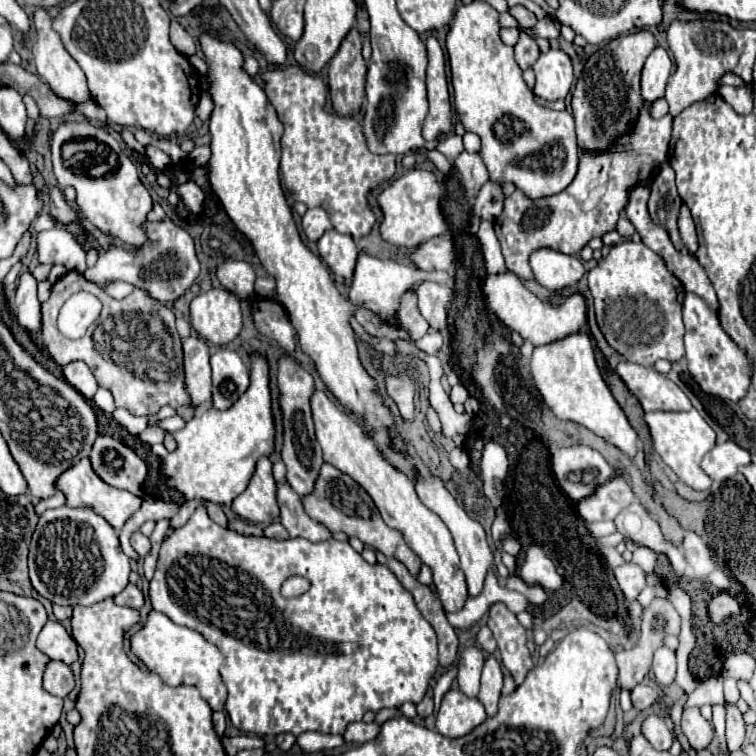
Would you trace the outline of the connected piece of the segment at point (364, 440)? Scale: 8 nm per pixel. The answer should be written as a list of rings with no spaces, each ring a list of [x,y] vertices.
[[[316,391],[310,401],[315,427],[316,440],[320,444],[323,460],[338,467],[342,473],[350,475],[356,483],[360,483],[368,495],[374,499],[384,523],[396,531],[400,531],[410,545],[410,549],[420,557],[420,561],[430,567],[434,577],[434,589],[438,599],[442,601],[446,611],[460,611],[468,599],[466,579],[460,571],[458,553],[454,549],[452,535],[442,519],[432,513],[416,495],[414,485],[404,477],[404,473],[396,471],[382,455],[382,445],[376,437],[366,437],[364,427],[350,415],[338,409],[326,393]]]

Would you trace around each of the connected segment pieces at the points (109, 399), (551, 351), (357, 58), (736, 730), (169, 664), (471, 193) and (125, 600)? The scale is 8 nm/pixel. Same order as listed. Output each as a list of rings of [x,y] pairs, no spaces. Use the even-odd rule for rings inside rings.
[[[100,387],[100,389],[96,391],[96,395],[94,395],[94,403],[96,403],[102,411],[106,411],[106,413],[112,413],[112,411],[116,409],[112,391],[108,391],[108,389],[104,389],[104,387]]]
[[[586,333],[570,335],[562,341],[536,347],[530,367],[532,367],[532,377],[534,377],[534,383],[540,391],[540,395],[544,397],[546,405],[552,409],[552,413],[558,419],[580,423],[622,451],[638,449],[638,445],[636,445],[638,433],[628,423],[618,401],[612,397],[612,393],[600,373],[600,367],[596,365],[592,341]]]
[[[352,27],[342,39],[338,53],[328,63],[330,99],[338,115],[352,115],[362,105],[366,85],[366,61],[360,49],[360,31]]]
[[[726,705],[726,741],[730,751],[744,747],[744,721],[736,705]]]
[[[150,611],[144,627],[130,637],[132,653],[154,673],[162,677],[166,685],[192,685],[200,691],[212,711],[222,711],[226,703],[226,687],[220,677],[220,665],[224,661],[216,645],[208,643],[198,631],[172,623],[164,613]]]
[[[462,151],[454,163],[458,167],[458,173],[462,177],[468,197],[476,197],[478,189],[488,181],[488,169],[486,169],[482,157],[478,153]]]
[[[128,585],[122,593],[118,593],[114,597],[114,603],[116,605],[122,605],[122,607],[132,607],[132,609],[140,609],[144,605],[144,595],[142,591],[136,587],[136,585]]]

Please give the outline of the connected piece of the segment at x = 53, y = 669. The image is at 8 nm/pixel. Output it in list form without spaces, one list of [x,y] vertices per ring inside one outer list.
[[[50,661],[44,673],[44,689],[56,697],[66,697],[74,689],[72,669],[60,661]]]

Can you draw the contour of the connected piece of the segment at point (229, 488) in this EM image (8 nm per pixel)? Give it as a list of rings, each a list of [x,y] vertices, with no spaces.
[[[254,353],[250,359],[250,387],[228,407],[228,411],[206,409],[196,413],[182,431],[172,433],[178,449],[162,461],[168,485],[176,487],[186,499],[204,499],[218,505],[230,505],[250,483],[256,461],[274,453],[276,427],[272,421],[270,369],[268,361]]]

